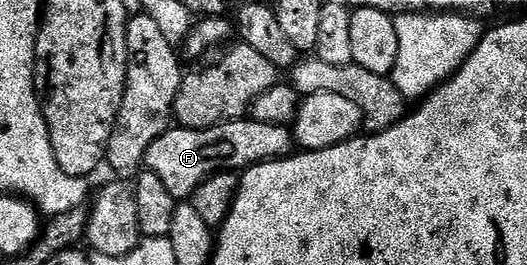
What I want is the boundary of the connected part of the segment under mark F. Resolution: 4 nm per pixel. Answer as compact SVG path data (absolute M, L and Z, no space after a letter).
M253 118L235 119L204 131L188 127L172 126L153 145L149 145L145 160L146 170L157 173L161 182L177 201L190 200L191 194L217 171L237 171L265 163L272 159L290 156L293 151L293 135L287 127L258 123Z

